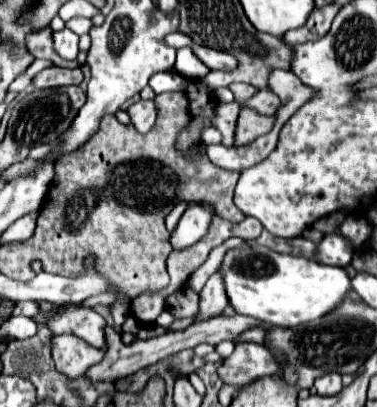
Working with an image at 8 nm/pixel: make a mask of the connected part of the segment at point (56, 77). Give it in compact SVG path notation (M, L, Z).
M48 67L40 71L34 79L36 89L46 89L46 87L62 87L62 85L80 85L84 79L80 67L74 69L64 69L64 67Z

